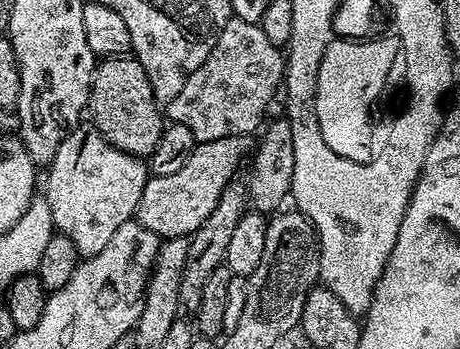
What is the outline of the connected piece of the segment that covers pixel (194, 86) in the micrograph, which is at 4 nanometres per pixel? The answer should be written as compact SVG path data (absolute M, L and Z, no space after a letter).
M236 17L229 19L223 33L219 33L219 41L215 41L215 49L207 53L207 61L203 61L203 65L199 65L199 69L187 77L187 85L183 85L175 101L167 105L168 118L179 125L187 125L198 143L219 141L223 137L252 136L252 131L256 132L266 122L267 103L278 87L282 86L285 60L282 48L271 45L267 33L263 33L260 25Z

